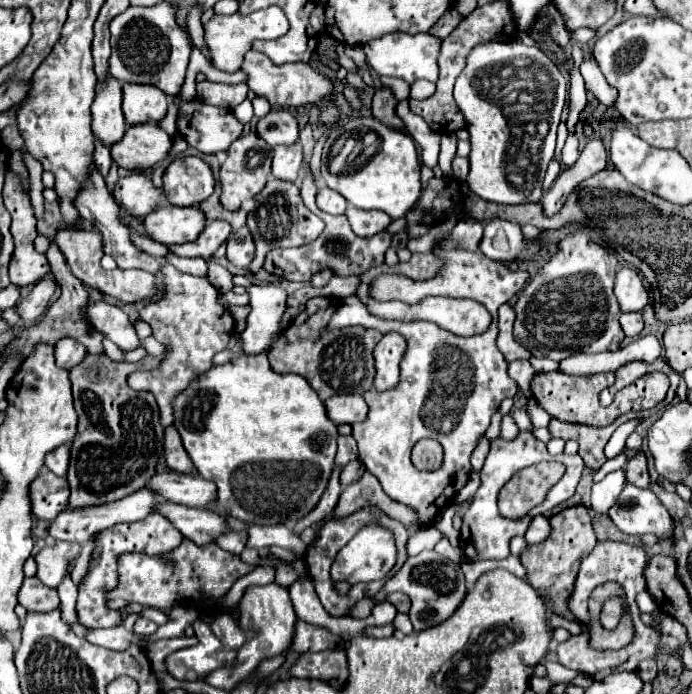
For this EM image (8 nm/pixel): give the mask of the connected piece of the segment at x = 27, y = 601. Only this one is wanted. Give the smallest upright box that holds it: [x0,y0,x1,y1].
[19,577,59,611]

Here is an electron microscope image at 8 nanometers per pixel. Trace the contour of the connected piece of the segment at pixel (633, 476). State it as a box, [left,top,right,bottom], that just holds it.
[625,451,649,487]

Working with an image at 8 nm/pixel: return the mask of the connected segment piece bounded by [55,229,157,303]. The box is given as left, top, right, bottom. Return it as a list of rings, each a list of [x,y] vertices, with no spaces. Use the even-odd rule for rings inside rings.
[[[61,229],[57,231],[57,237],[55,237],[55,243],[59,245],[59,251],[65,255],[65,261],[67,261],[67,267],[71,269],[71,273],[75,277],[79,277],[85,285],[101,291],[101,293],[107,293],[111,297],[117,297],[125,303],[135,303],[139,299],[145,299],[145,297],[151,297],[157,289],[155,285],[155,275],[147,273],[147,271],[139,271],[139,269],[129,269],[129,271],[121,271],[121,269],[115,269],[115,271],[105,271],[101,267],[101,257],[103,257],[103,251],[101,251],[101,233],[99,231],[83,231],[83,229]]]

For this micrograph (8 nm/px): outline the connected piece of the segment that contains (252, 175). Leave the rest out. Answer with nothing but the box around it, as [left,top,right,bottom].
[219,133,271,211]

